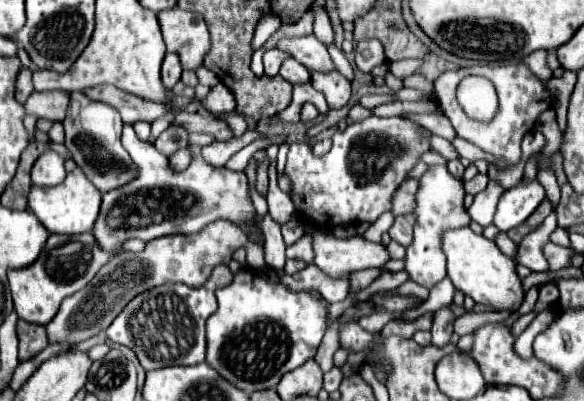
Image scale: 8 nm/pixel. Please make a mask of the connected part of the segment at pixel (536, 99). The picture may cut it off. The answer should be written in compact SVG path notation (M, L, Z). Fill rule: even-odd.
M523 63L505 65L505 67L479 65L479 67L447 71L447 73L439 75L439 79L435 81L435 95L439 97L439 103L443 105L445 115L449 117L449 121L451 121L451 125L457 131L459 137L463 137L465 141L481 147L483 151L487 151L495 157L501 157L509 165L519 163L519 159L521 159L521 139L525 137L527 131L533 129L533 125L537 121L537 115L553 105L553 99L547 93L547 89L543 87L543 83ZM467 75L483 75L495 85L497 95L499 95L499 109L495 113L495 119L491 119L491 123L465 123L465 113L457 103L455 91L457 91L459 81Z

